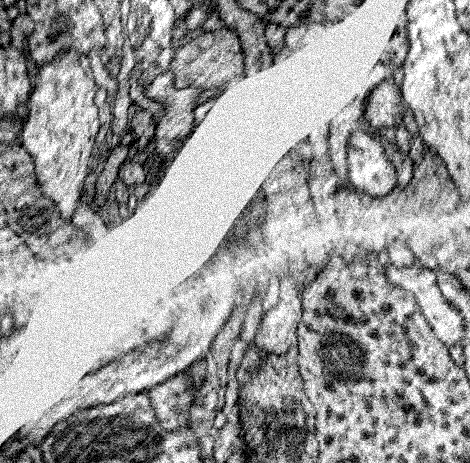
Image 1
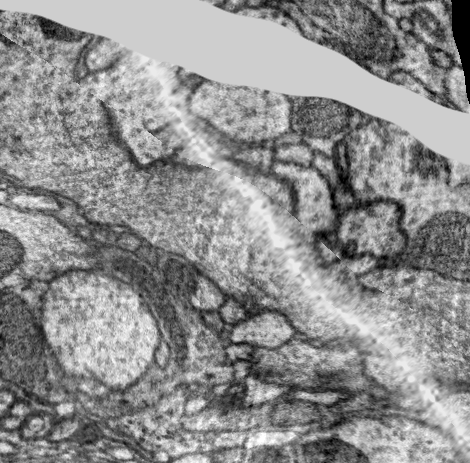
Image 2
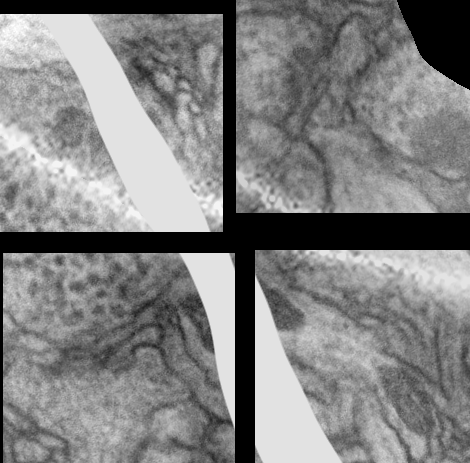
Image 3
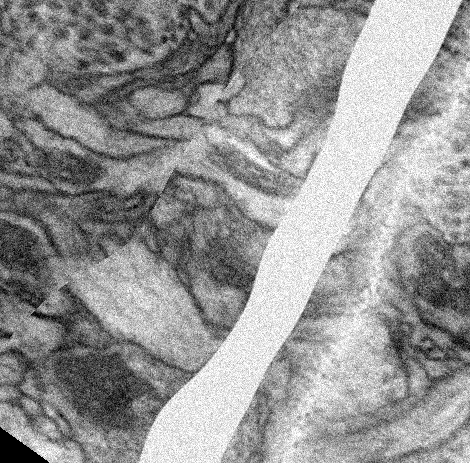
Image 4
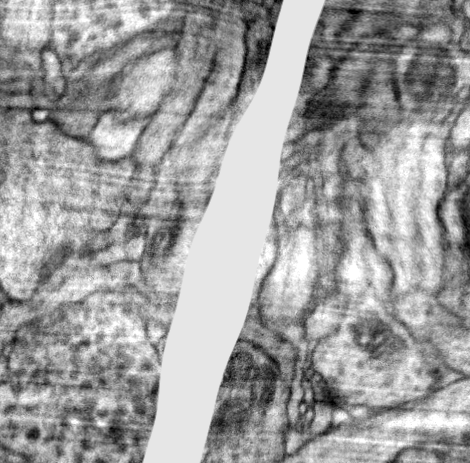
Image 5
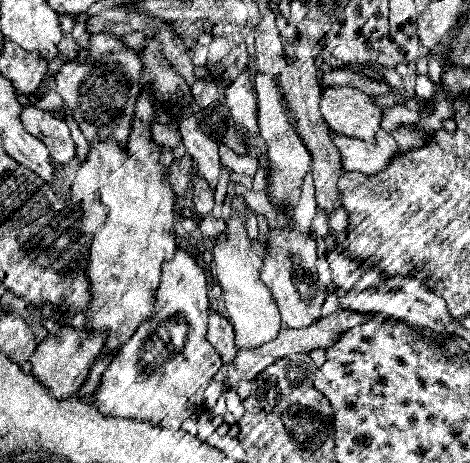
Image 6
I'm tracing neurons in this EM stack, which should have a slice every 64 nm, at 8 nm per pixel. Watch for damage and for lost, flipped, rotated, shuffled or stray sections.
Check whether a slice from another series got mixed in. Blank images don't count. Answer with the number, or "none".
2

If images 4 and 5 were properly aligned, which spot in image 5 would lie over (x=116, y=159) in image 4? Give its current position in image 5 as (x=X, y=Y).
(x=236, y=93)

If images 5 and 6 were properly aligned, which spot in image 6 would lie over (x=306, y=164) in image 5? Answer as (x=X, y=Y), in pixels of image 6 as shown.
(x=229, y=181)

